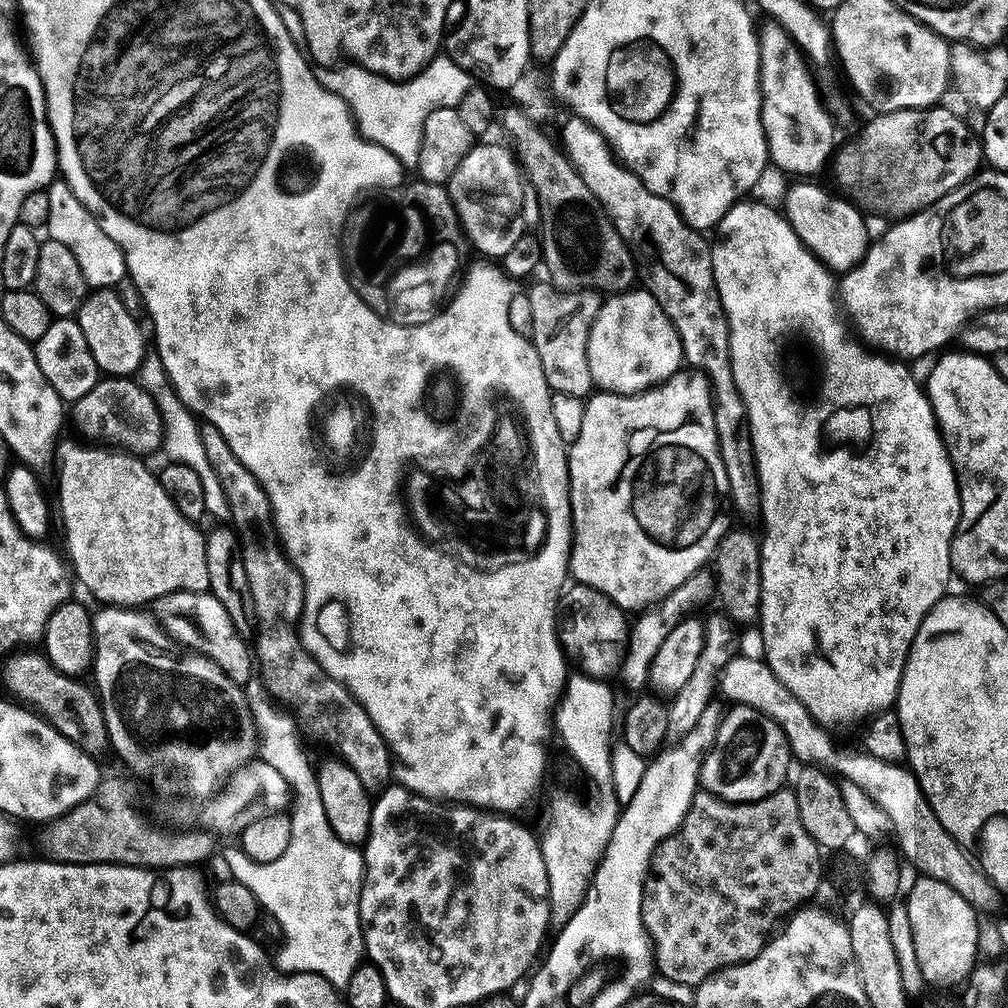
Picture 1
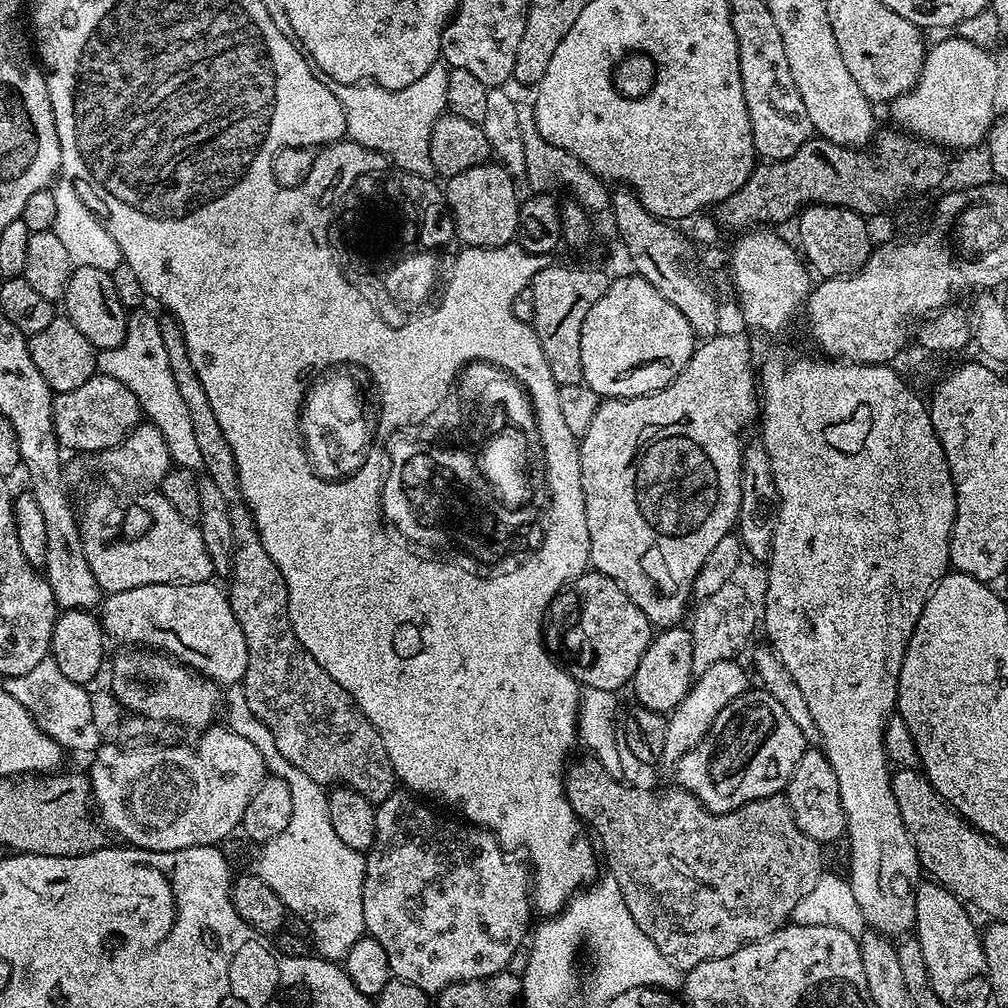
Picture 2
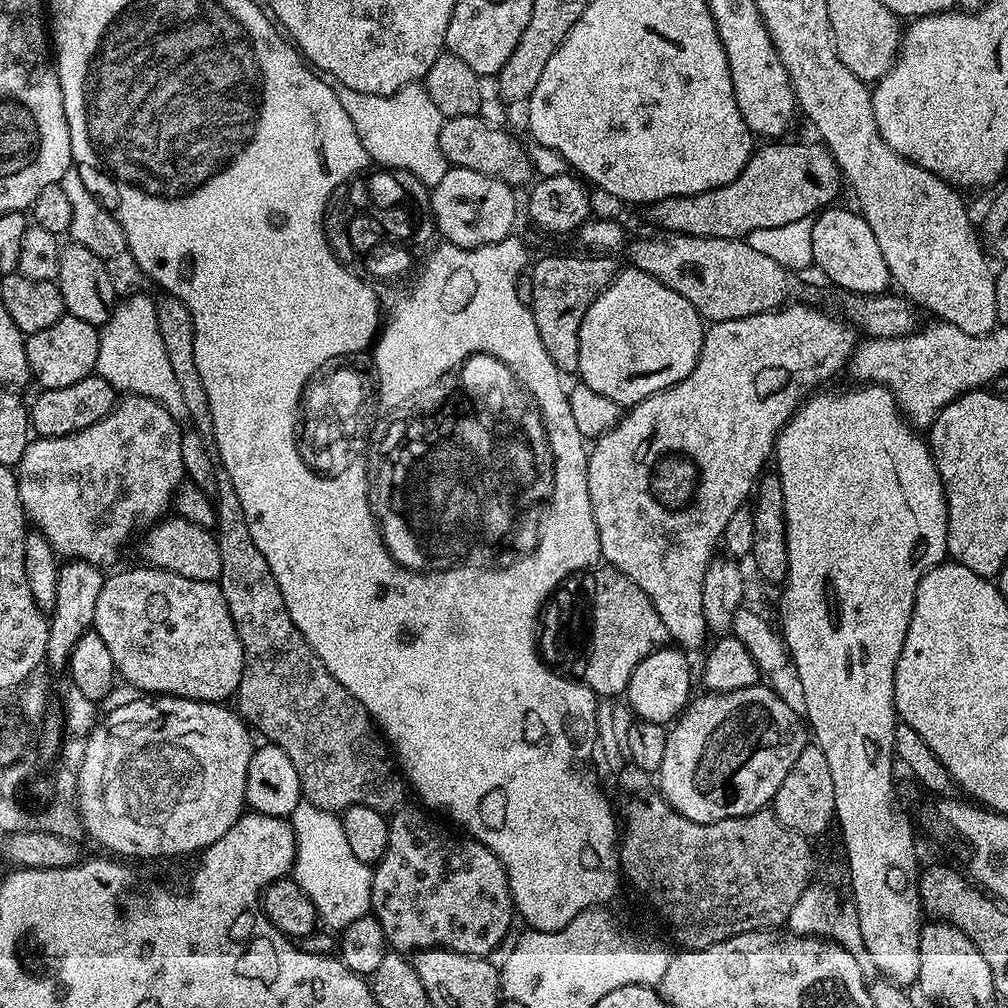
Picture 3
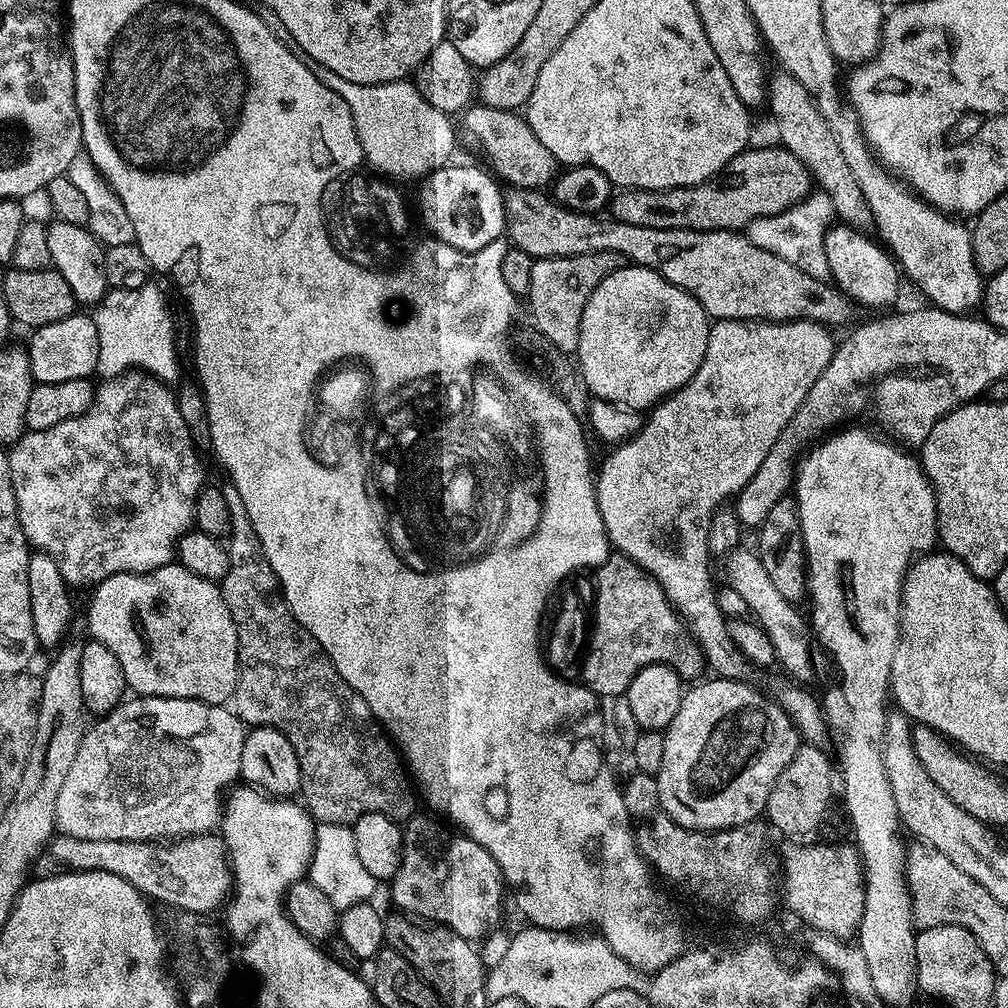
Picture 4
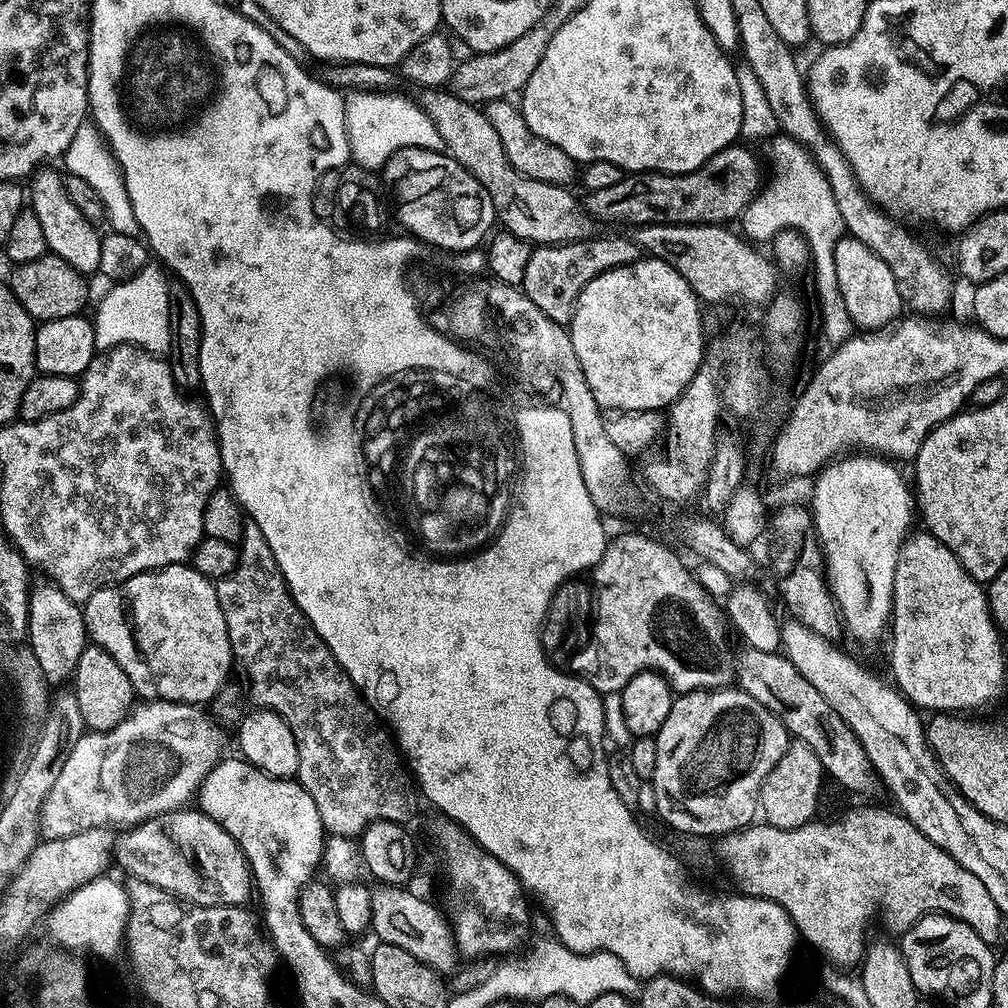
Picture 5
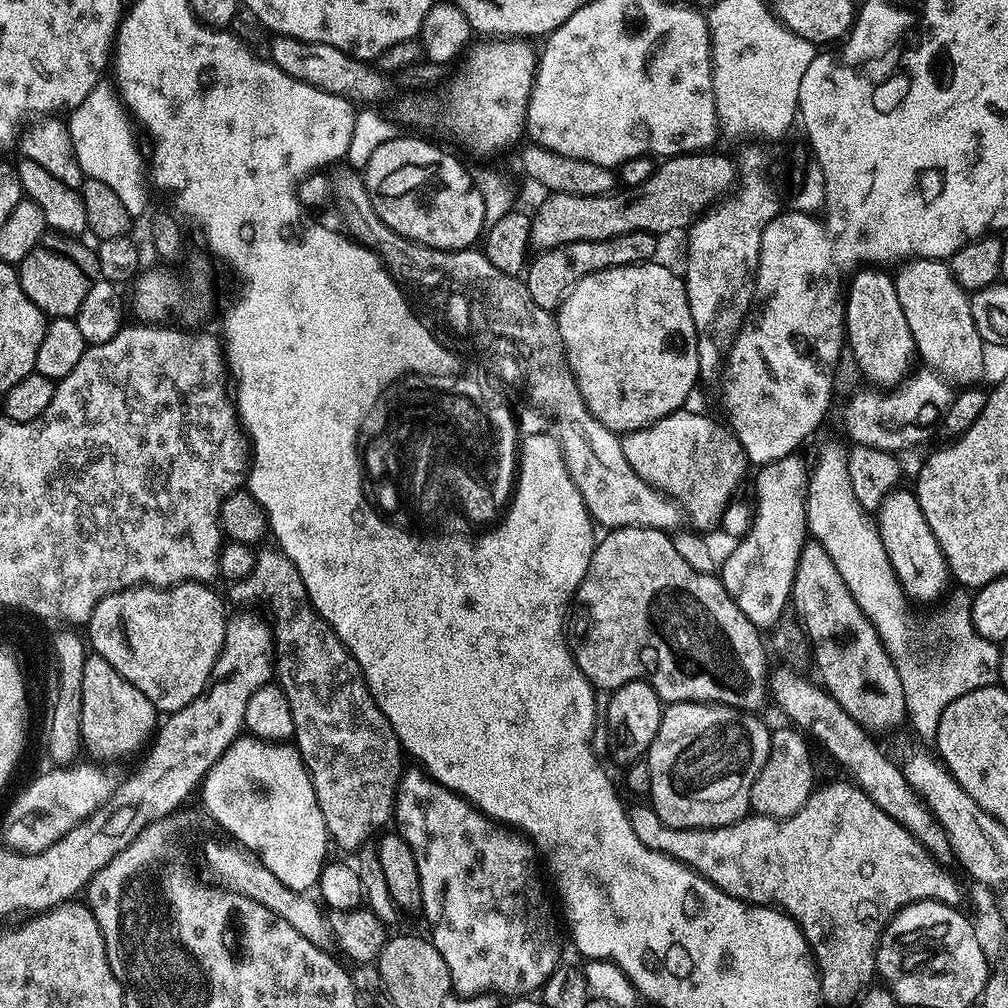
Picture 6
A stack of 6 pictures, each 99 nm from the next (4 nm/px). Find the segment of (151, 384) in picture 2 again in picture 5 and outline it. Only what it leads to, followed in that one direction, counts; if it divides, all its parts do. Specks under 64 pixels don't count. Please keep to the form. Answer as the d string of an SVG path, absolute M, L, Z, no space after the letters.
M149 262L128 280L111 285L112 289L96 308L96 347L100 350L134 344L153 354L167 353L170 348L170 276L159 263Z

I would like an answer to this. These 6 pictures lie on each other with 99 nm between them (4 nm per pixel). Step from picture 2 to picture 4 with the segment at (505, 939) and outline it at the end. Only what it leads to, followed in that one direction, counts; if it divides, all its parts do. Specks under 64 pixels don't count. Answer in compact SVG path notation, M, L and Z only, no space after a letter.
M420 815L409 816L403 825L404 849L400 852L400 869L390 881L392 900L400 907L397 909L401 913L411 914L421 921L448 928L467 940L479 941L479 936L486 935L500 920L500 903L504 900L504 892L506 893L504 875L482 846L478 846L463 834L447 832L439 824L441 823L439 819L431 815L428 815L429 817Z

